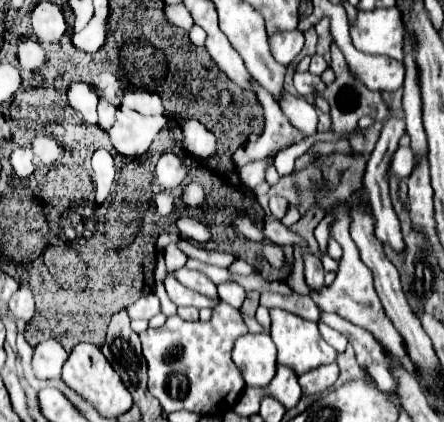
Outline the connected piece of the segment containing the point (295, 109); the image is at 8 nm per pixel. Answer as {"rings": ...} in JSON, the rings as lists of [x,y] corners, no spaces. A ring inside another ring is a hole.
{"rings":[[[285,92],[283,98],[279,98],[279,100],[281,100],[281,104],[279,104],[281,112],[287,116],[287,120],[293,128],[297,126],[297,130],[301,130],[305,134],[317,131],[317,112],[313,104],[305,102],[303,98],[297,98],[289,92]]]}

